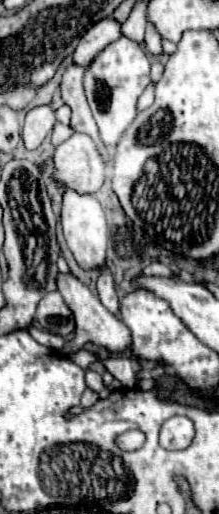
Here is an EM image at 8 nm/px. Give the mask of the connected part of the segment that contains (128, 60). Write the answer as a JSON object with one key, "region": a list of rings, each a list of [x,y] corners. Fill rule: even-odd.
{"region":[[[119,37],[115,43],[105,47],[97,57],[95,63],[85,71],[85,95],[91,107],[91,113],[95,117],[95,123],[99,127],[101,141],[107,147],[117,145],[123,131],[133,123],[137,115],[137,99],[149,85],[149,55],[143,51],[141,45],[133,43],[127,37]]]}

